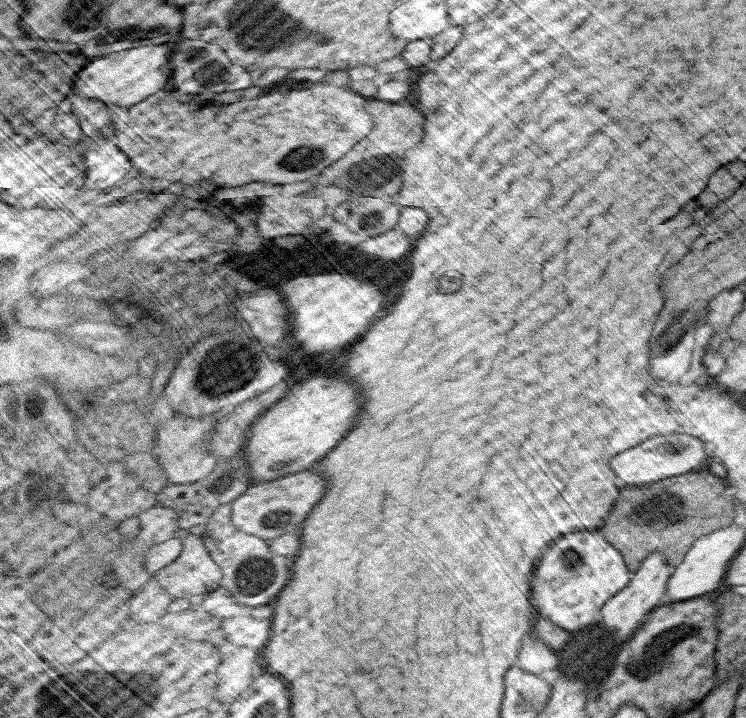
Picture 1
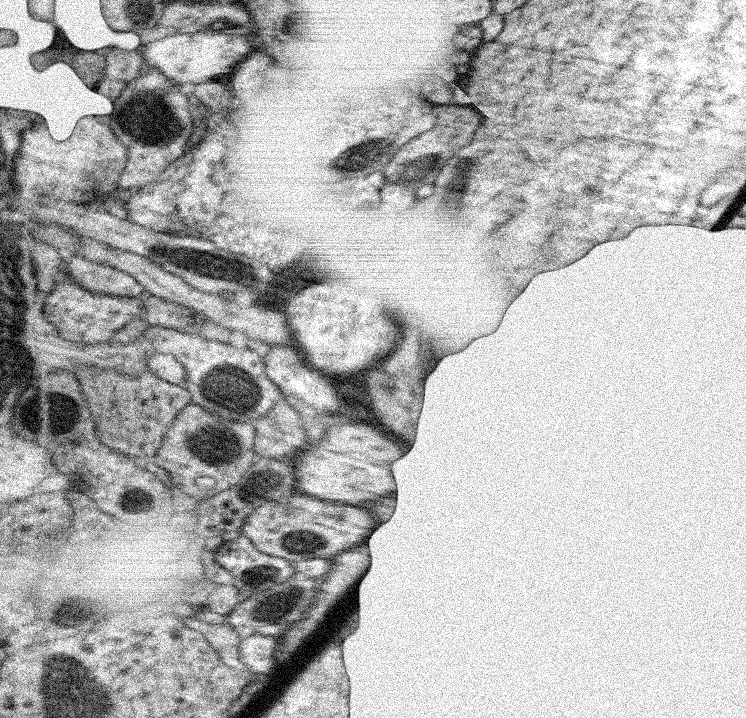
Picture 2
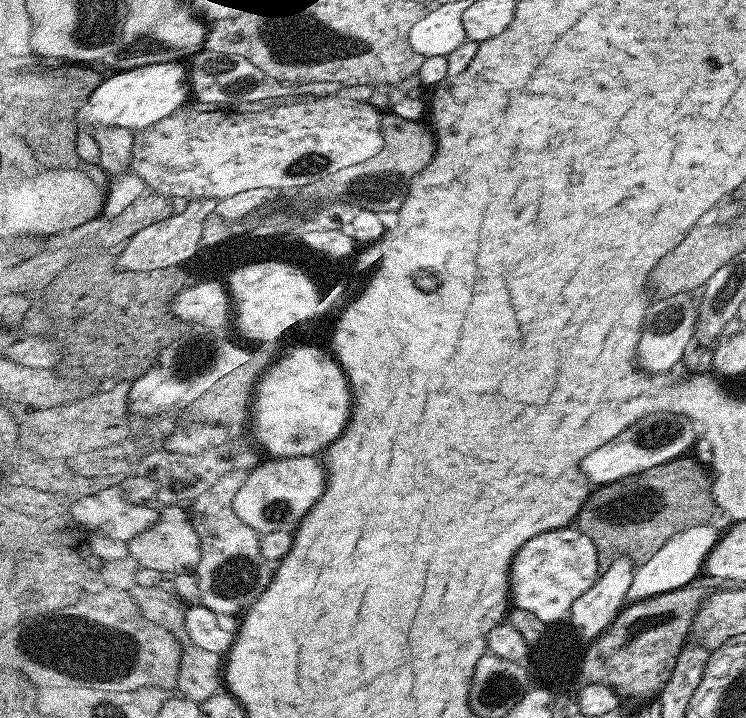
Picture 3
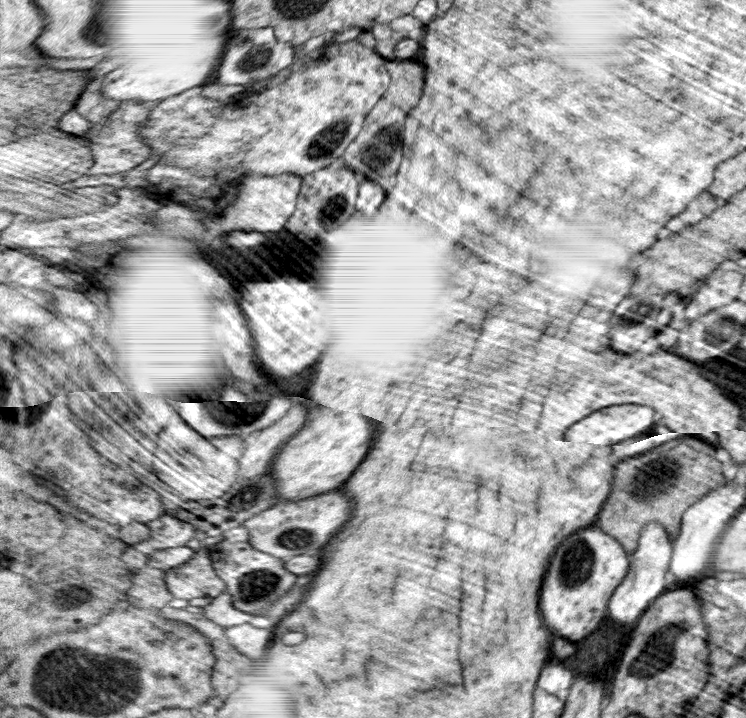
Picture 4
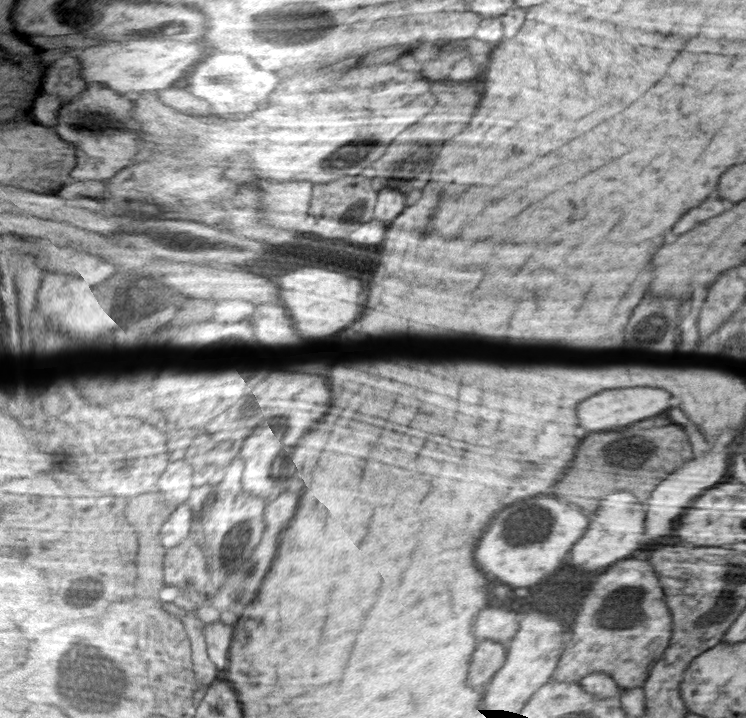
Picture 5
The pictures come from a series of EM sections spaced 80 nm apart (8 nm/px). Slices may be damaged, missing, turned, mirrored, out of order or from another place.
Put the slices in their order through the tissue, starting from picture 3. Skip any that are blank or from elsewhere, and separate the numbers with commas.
3, 1, 4, 5, 2

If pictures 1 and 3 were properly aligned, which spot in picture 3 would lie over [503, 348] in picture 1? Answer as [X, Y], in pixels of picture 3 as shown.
[482, 363]

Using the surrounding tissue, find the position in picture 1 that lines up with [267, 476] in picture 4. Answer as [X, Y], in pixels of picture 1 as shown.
[251, 447]

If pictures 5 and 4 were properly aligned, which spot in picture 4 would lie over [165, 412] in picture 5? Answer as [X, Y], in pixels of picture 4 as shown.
[161, 476]

